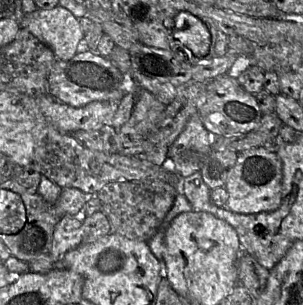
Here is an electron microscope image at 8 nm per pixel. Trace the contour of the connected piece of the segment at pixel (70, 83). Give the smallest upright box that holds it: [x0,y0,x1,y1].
[48,50,127,107]

